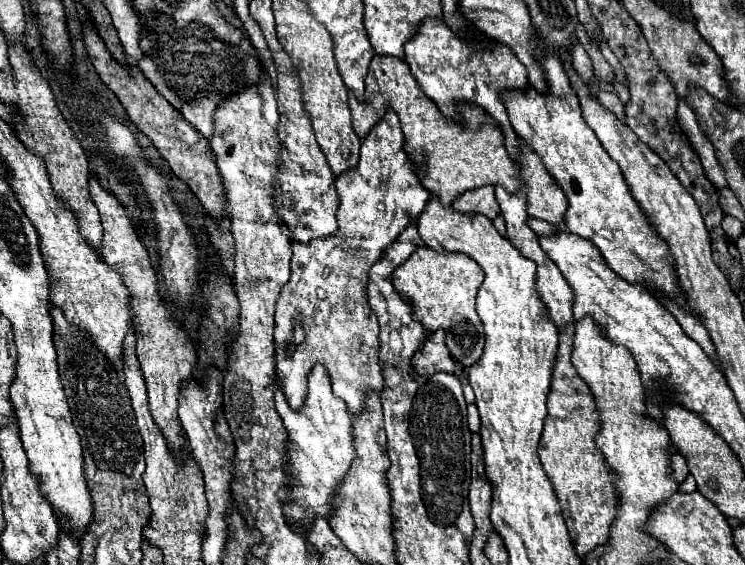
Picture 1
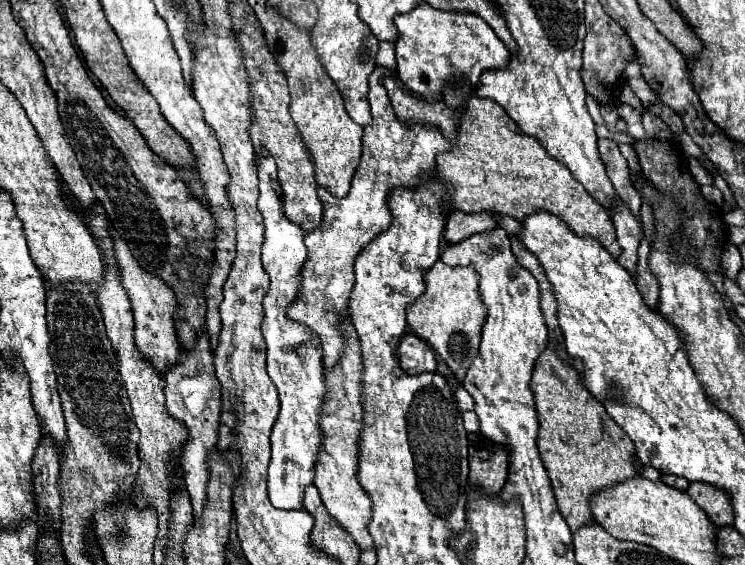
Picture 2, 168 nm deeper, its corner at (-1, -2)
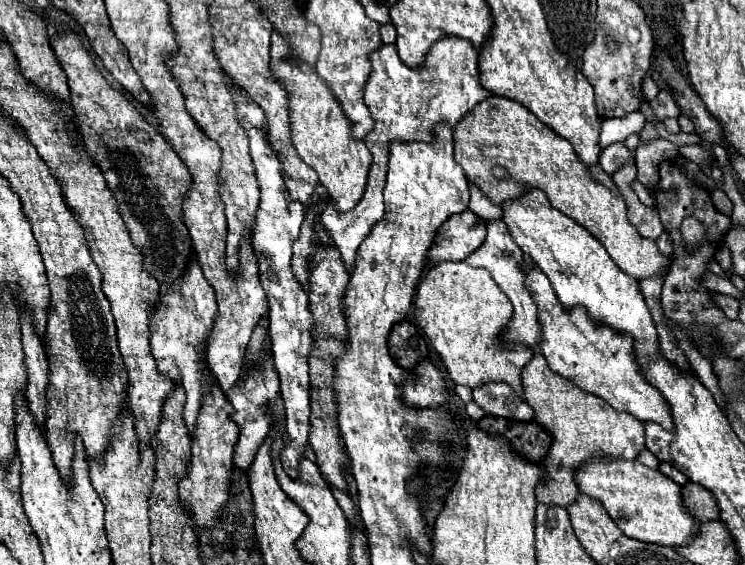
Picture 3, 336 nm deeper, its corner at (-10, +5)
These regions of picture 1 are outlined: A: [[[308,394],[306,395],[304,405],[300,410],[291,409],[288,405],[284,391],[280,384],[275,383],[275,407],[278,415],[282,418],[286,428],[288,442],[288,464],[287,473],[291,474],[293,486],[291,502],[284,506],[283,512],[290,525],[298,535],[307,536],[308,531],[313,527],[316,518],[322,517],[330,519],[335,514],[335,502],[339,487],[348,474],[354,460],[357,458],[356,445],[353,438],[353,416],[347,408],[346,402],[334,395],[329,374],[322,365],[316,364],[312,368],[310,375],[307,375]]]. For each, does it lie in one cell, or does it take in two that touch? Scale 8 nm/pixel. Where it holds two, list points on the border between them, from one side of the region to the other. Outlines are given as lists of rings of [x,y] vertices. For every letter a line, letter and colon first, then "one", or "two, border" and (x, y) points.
A: one

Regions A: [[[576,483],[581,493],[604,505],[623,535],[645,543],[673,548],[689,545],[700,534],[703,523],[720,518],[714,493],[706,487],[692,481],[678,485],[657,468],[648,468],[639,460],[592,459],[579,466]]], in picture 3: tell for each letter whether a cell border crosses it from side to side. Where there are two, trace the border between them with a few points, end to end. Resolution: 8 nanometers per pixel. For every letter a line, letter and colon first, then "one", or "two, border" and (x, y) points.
A: two, border (682, 486), (681, 495), (683, 503), (703, 522)

